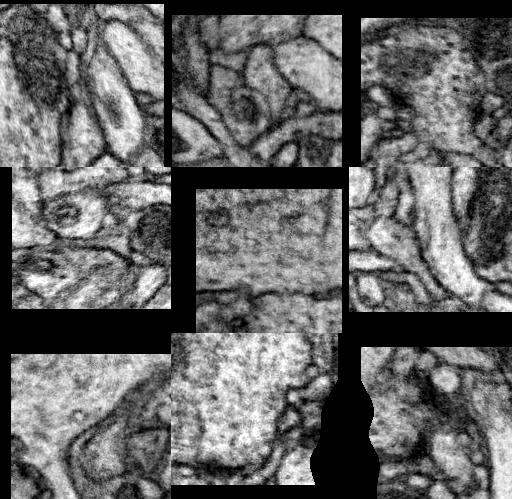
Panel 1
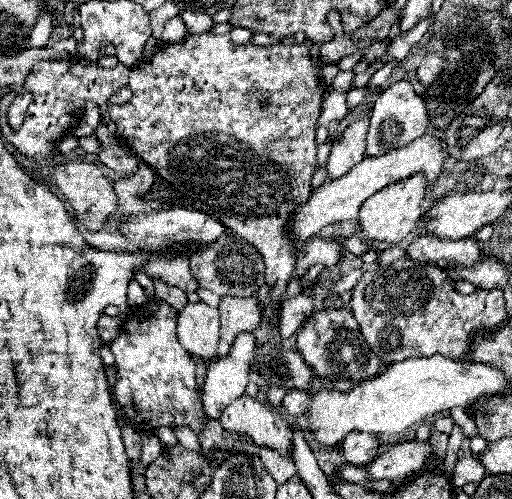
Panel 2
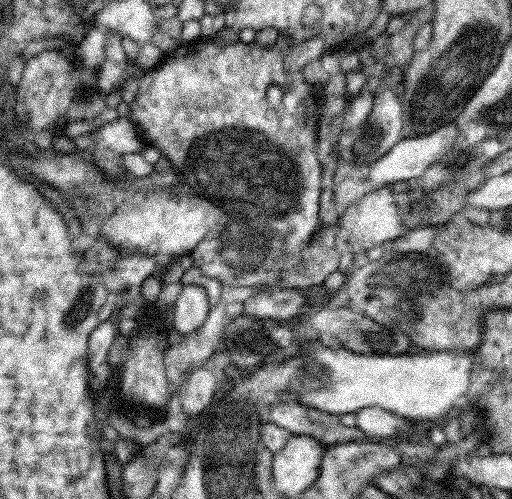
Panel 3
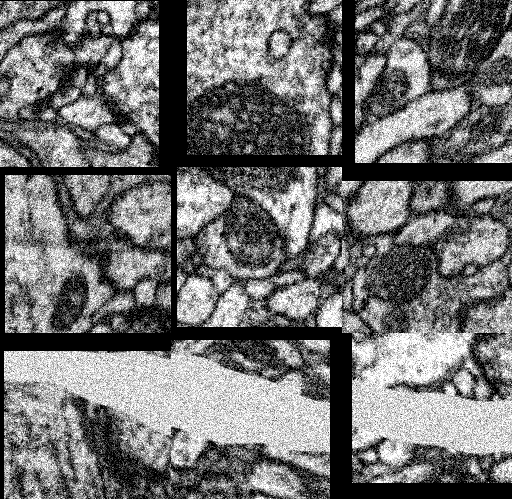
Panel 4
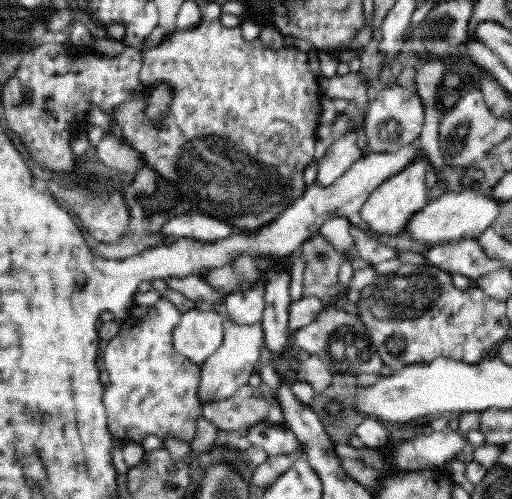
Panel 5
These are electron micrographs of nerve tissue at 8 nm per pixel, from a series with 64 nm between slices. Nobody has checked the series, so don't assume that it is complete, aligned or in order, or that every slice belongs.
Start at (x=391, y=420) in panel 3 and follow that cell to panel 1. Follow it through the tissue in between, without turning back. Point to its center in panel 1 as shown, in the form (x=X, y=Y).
(x=444, y=380)

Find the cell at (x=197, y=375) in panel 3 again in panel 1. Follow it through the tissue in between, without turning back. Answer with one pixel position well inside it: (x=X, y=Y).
(x=335, y=85)

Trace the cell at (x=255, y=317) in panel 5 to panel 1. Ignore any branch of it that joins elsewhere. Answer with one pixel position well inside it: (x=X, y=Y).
(x=384, y=236)

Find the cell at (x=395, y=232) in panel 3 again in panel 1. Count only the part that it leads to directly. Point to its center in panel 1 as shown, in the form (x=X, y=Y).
(x=141, y=68)

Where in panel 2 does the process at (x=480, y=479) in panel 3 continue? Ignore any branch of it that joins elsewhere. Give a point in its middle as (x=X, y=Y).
(x=511, y=455)

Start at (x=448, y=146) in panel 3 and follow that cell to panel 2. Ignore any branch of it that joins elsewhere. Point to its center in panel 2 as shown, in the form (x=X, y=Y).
(x=340, y=200)

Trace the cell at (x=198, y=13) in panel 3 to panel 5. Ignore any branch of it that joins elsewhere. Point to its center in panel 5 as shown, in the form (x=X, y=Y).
(x=169, y=6)

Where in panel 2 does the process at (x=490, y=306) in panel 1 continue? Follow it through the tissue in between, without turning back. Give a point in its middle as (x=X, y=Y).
(x=350, y=147)

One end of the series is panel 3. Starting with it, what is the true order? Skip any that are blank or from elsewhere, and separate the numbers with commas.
3, 4, 2, 5, 1

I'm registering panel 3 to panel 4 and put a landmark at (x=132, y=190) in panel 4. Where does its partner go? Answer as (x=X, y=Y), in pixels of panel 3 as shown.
(x=134, y=209)

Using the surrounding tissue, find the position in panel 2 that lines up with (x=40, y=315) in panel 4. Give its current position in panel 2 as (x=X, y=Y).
(x=47, y=294)

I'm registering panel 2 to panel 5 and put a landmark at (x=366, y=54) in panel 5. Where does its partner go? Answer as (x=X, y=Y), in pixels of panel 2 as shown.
(x=378, y=50)

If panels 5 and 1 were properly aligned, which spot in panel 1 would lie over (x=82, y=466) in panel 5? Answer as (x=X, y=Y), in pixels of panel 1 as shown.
(x=236, y=261)

